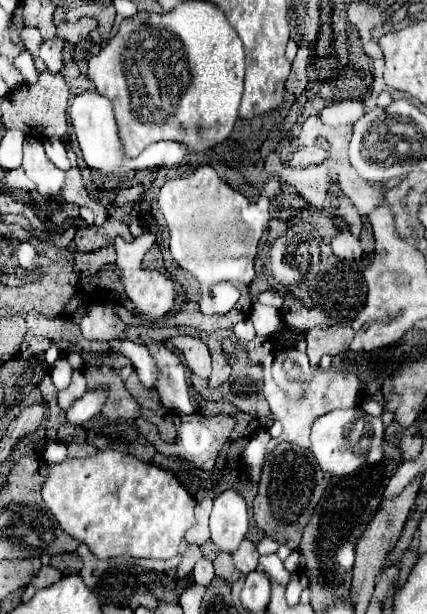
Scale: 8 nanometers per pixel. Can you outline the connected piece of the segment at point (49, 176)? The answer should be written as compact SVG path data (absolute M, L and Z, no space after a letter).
M39 140L25 142L23 146L23 168L35 182L37 192L43 196L57 196L65 184L65 172L59 170L45 154Z

